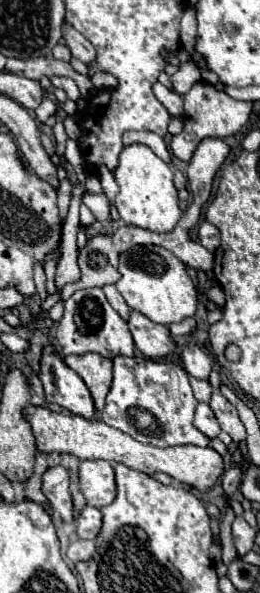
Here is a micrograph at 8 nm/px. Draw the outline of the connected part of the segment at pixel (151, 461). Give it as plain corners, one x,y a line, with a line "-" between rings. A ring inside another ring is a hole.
27,405
27,409
23,409
23,413
27,413
27,423
31,425
31,431
35,435
37,441
37,449
41,453
47,455
75,455
77,459
105,459
105,461
115,461
115,463
123,463
129,469
141,471
141,473
167,473
171,475
175,481
189,485
201,493
207,493
217,479
223,475
225,471
225,463
223,457
209,449
201,449
195,445
183,445
183,447
167,447
167,449
159,449
155,445
147,445
147,443
139,443
133,437
129,437
127,433
105,425
99,419
83,419
77,415
63,415
63,413
55,413
47,407
41,405

